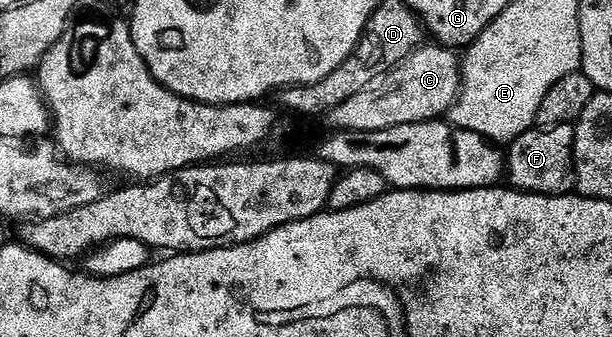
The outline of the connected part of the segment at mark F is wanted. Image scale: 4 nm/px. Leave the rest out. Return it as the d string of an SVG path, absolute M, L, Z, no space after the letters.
M575 125L550 126L533 128L518 136L506 150L506 182L514 190L522 190L525 194L545 194L557 198L559 194L569 193L574 186L574 163L572 149L574 148Z

